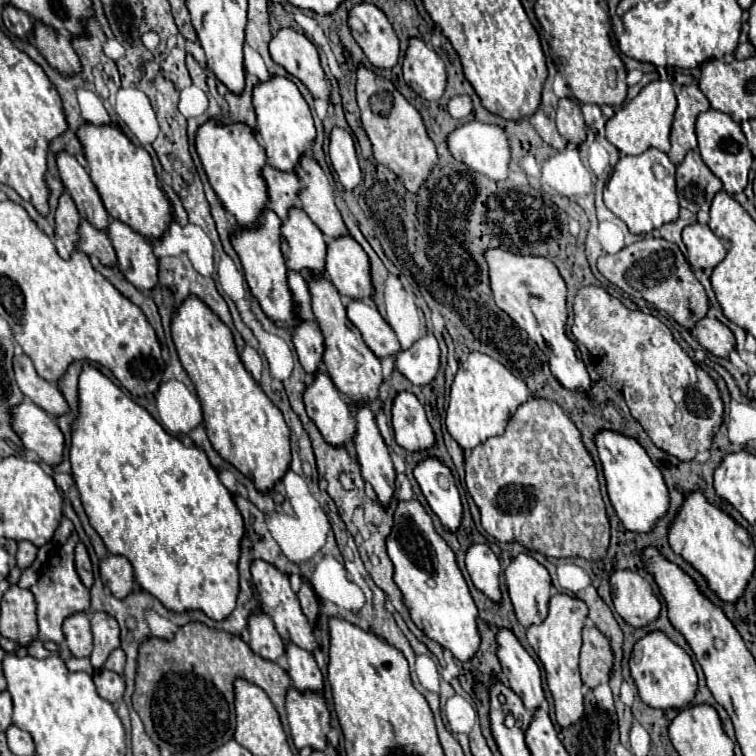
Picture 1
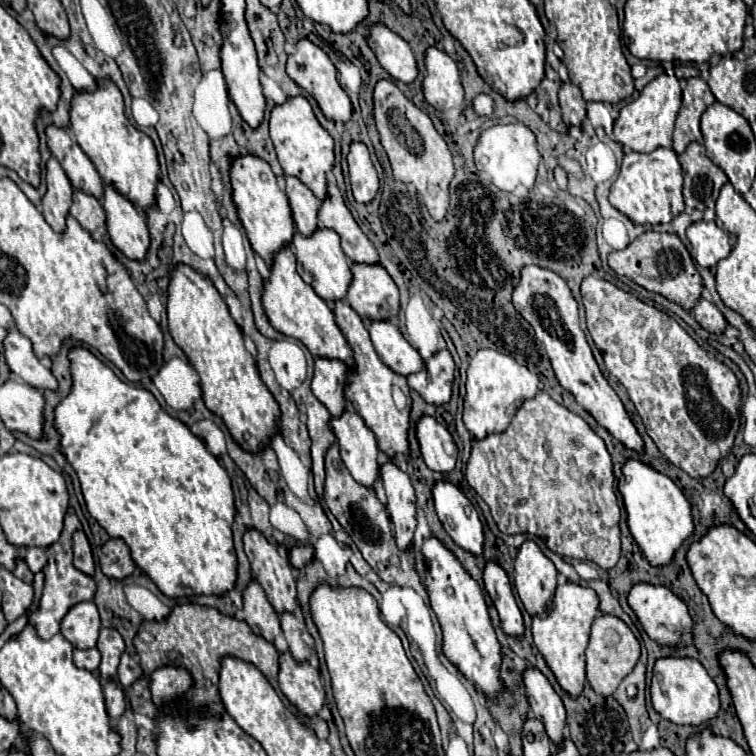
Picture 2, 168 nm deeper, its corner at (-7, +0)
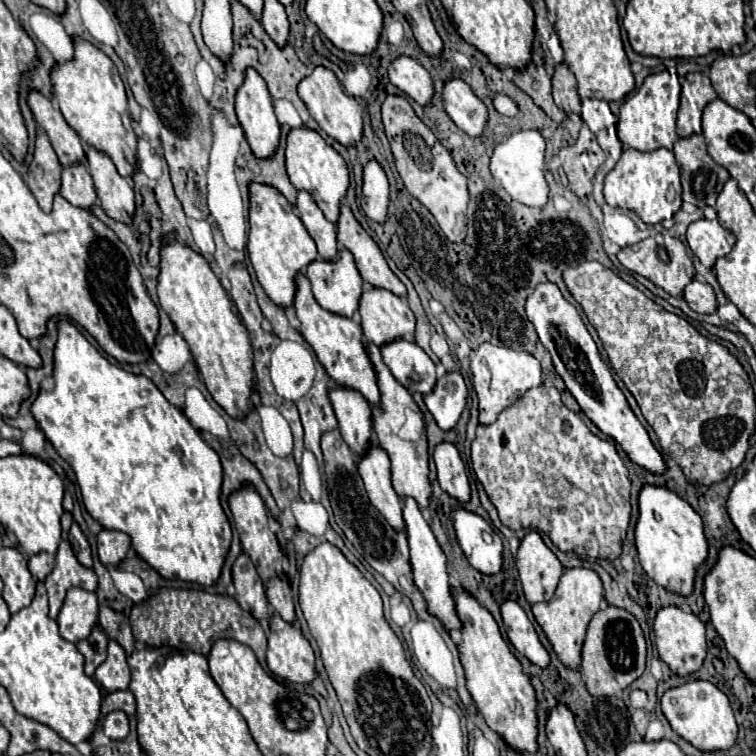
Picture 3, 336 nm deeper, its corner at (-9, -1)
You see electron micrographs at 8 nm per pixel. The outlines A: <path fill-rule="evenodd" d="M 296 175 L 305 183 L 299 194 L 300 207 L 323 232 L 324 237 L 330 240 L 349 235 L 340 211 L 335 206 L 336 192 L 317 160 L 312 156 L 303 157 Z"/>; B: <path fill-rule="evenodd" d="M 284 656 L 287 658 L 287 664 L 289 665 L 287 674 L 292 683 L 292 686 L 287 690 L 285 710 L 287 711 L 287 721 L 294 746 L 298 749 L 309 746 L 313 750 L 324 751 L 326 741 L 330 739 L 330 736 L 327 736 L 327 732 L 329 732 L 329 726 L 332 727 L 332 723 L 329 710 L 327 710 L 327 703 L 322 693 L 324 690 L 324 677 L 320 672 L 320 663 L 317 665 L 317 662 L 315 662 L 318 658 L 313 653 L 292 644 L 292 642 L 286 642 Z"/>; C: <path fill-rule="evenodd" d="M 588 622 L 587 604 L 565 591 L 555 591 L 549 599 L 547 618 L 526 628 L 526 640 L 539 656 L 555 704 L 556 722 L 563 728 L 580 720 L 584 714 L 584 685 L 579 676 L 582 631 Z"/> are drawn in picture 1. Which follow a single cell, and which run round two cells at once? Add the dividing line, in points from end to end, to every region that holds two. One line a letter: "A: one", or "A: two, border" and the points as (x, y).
A: one
B: two, border (292, 685), (300, 691), (312, 690), (321, 692)
C: one

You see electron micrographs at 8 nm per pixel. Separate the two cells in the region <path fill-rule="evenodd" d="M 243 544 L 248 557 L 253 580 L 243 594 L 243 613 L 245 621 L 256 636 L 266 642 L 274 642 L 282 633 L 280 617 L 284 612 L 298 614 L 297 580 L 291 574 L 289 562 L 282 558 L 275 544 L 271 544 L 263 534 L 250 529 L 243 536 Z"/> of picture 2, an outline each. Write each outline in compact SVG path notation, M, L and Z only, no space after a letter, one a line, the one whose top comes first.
M254 529L245 532L243 544L250 563L252 578L262 586L270 605L274 608L278 617L281 617L284 612L298 614L297 580L295 580L291 574L289 562L286 562L286 560L280 556L275 544L271 544L264 538L263 534L260 534L260 532Z
M254 579L244 590L243 613L252 632L266 642L274 642L282 633L280 617L270 605L262 586Z

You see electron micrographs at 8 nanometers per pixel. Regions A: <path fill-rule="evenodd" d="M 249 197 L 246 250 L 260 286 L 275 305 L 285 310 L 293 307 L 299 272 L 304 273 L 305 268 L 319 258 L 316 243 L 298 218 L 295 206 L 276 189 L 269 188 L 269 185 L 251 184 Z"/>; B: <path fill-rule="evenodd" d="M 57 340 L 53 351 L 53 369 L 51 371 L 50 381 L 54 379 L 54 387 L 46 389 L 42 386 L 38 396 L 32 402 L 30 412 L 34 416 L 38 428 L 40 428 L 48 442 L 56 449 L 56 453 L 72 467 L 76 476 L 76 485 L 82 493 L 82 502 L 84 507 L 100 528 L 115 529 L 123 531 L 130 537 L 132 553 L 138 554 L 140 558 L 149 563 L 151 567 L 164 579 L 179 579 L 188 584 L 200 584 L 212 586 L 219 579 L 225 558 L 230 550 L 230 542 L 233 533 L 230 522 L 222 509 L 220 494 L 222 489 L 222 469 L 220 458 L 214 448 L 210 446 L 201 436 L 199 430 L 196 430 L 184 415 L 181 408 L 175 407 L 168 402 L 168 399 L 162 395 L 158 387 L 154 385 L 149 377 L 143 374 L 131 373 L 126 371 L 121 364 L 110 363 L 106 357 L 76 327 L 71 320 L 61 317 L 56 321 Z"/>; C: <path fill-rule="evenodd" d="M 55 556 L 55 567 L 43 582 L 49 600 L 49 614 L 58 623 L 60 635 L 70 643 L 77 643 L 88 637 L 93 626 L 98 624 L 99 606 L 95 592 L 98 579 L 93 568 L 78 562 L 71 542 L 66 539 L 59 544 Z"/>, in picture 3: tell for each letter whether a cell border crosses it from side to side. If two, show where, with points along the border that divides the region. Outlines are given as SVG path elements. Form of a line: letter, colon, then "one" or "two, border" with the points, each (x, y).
A: one
B: one
C: two, border (94, 592), (81, 586), (73, 586), (65, 594), (55, 619)

